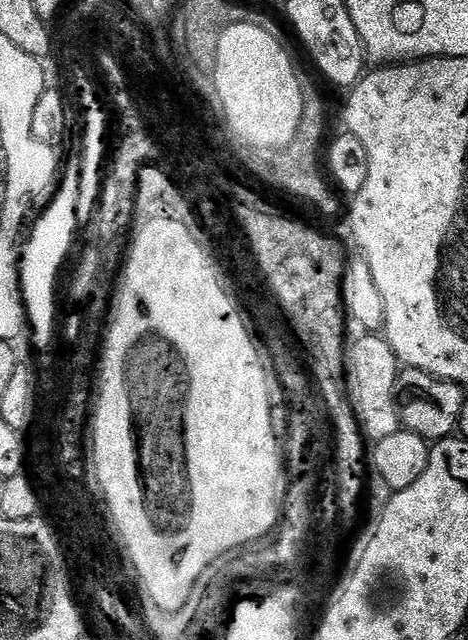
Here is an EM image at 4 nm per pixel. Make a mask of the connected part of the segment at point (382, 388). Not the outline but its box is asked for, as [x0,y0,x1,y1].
[346,332,400,443]

